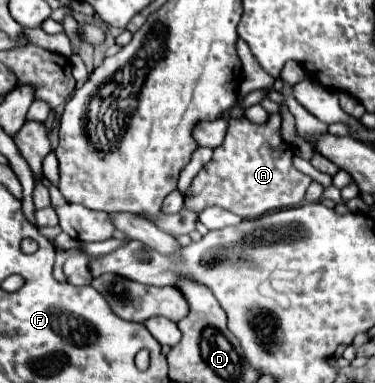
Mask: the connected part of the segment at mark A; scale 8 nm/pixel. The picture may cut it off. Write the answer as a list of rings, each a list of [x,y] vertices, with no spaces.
[[[272,113],[266,123],[256,125],[242,119],[230,119],[224,143],[214,149],[212,161],[194,177],[186,189],[184,207],[204,211],[206,207],[228,209],[242,219],[256,219],[274,209],[294,207],[304,199],[312,178],[292,165],[294,147],[280,137],[280,115]]]

